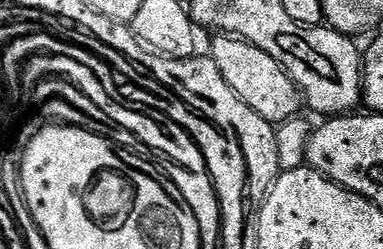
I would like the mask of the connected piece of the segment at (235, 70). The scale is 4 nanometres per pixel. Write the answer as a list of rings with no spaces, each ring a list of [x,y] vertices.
[[[216,35],[213,38],[211,59],[214,63],[218,63],[218,71],[222,71],[222,79],[230,83],[230,87],[236,92],[238,99],[242,99],[242,103],[246,103],[274,127],[301,112],[300,86],[293,83],[288,72],[274,59],[270,59],[266,51],[231,35]]]

